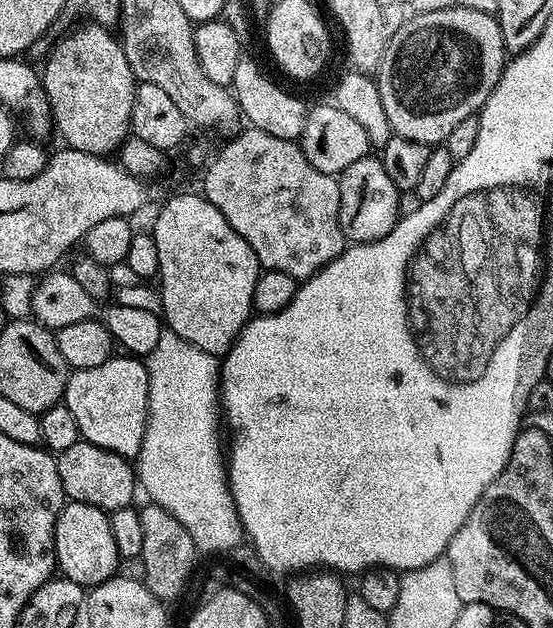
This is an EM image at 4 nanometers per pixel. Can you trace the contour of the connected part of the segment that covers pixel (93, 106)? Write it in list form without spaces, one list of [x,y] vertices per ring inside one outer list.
[[[89,25],[83,31],[74,31],[66,35],[54,47],[50,60],[46,63],[46,72],[40,75],[44,98],[50,104],[53,126],[62,134],[62,139],[71,151],[83,151],[89,155],[110,157],[121,148],[131,134],[130,118],[134,104],[136,80],[124,57],[124,49],[113,30],[102,25]]]

